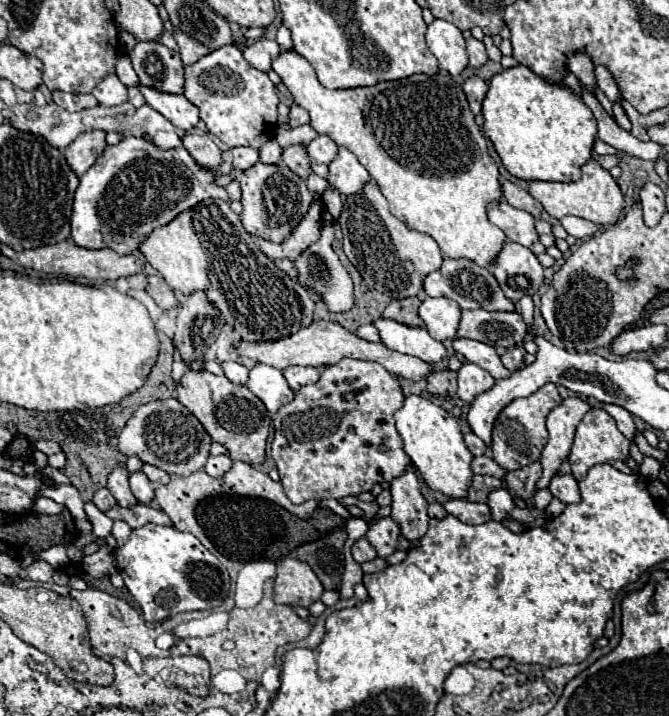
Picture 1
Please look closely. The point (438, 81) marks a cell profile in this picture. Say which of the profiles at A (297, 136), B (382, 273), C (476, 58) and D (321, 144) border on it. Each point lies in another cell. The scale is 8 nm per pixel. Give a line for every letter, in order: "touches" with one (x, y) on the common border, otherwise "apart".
A: touches (314, 128)
B: touches (404, 222)
C: apart
D: touches (329, 138)

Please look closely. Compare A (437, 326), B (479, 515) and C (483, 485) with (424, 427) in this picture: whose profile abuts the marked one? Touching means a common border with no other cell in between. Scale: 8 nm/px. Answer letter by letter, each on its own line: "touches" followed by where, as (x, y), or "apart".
A: apart
B: touches (458, 498)
C: touches (469, 485)

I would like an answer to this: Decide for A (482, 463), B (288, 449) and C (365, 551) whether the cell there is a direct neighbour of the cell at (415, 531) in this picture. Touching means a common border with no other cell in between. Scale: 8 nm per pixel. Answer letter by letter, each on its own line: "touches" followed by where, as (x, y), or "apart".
A: apart
B: touches (400, 474)
C: apart

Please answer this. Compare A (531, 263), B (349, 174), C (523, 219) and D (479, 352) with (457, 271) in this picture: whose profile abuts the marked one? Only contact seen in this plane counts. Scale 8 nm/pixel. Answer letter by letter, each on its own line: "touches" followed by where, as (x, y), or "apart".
A: touches (501, 287)
B: apart
C: apart
D: apart

